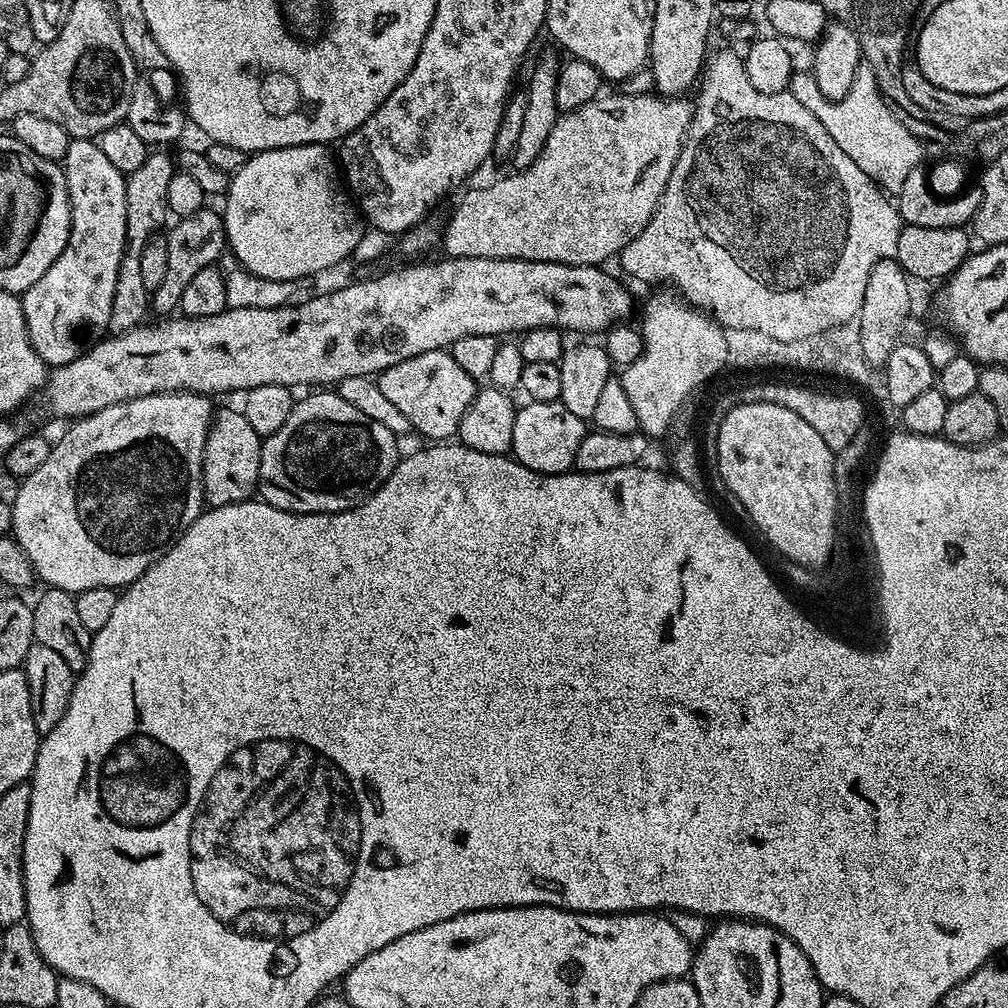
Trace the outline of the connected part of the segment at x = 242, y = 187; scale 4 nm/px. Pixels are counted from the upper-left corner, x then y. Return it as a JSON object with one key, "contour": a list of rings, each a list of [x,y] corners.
{"contour":[[[299,144],[289,148],[271,148],[265,152],[254,152],[245,159],[244,165],[231,177],[226,193],[228,201],[225,202],[224,208],[222,207],[222,215],[224,217],[224,229],[228,235],[227,247],[230,249],[230,252],[236,255],[236,260],[240,263],[239,267],[243,271],[249,272],[252,276],[266,278],[267,280],[299,282],[299,280],[306,279],[307,276],[316,276],[319,272],[324,272],[327,268],[332,268],[335,264],[342,263],[347,256],[351,257],[355,253],[358,242],[366,228],[362,223],[361,213],[358,211],[357,205],[354,203],[345,181],[342,179],[342,172],[338,167],[337,157],[333,153],[331,156],[328,151],[329,149],[323,144]]]}

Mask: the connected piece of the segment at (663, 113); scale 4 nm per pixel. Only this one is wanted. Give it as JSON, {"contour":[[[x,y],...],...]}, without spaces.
{"contour":[[[601,94],[596,99],[586,102],[573,112],[563,113],[557,119],[554,130],[550,130],[550,138],[546,138],[546,146],[542,146],[542,154],[534,158],[529,168],[513,171],[513,176],[504,176],[485,188],[472,188],[456,204],[448,225],[444,228],[445,257],[458,258],[494,258],[495,260],[537,260],[538,262],[554,262],[555,264],[591,264],[603,265],[603,260],[619,257],[620,251],[634,238],[642,234],[642,230],[650,222],[662,194],[666,190],[666,182],[670,182],[670,174],[678,162],[678,154],[684,145],[684,138],[688,135],[688,127],[694,115],[694,104],[691,99],[679,96],[661,96],[649,94],[646,96],[607,96]]]}

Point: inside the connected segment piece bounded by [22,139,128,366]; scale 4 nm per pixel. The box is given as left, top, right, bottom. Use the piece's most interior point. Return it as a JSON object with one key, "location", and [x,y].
{"location":[68,309]}

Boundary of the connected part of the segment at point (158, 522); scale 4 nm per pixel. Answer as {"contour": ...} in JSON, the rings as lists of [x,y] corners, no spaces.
{"contour":[[[163,392],[150,394],[142,398],[134,398],[126,402],[118,402],[114,406],[106,406],[106,410],[98,410],[89,416],[81,416],[76,424],[60,441],[55,441],[50,450],[50,458],[34,470],[34,474],[23,477],[18,490],[18,498],[12,503],[11,535],[26,550],[26,558],[34,566],[37,577],[49,588],[61,588],[73,594],[82,590],[94,590],[94,586],[106,586],[117,590],[133,584],[150,565],[158,562],[162,554],[180,535],[187,530],[201,514],[204,503],[204,447],[208,431],[212,429],[214,415],[213,401],[196,392]]]}

